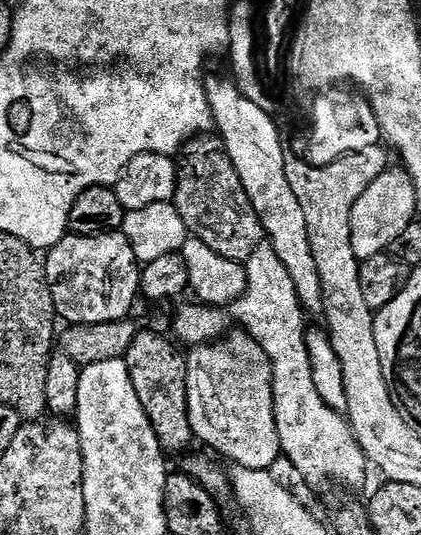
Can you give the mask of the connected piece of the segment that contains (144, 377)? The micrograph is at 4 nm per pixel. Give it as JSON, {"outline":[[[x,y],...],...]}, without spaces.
{"outline":[[[148,328],[137,333],[134,344],[130,344],[123,359],[128,365],[134,390],[138,392],[138,400],[142,400],[142,408],[158,436],[160,447],[169,455],[183,455],[189,449],[187,446],[194,442],[186,392],[188,360],[185,351],[171,337]]]}

